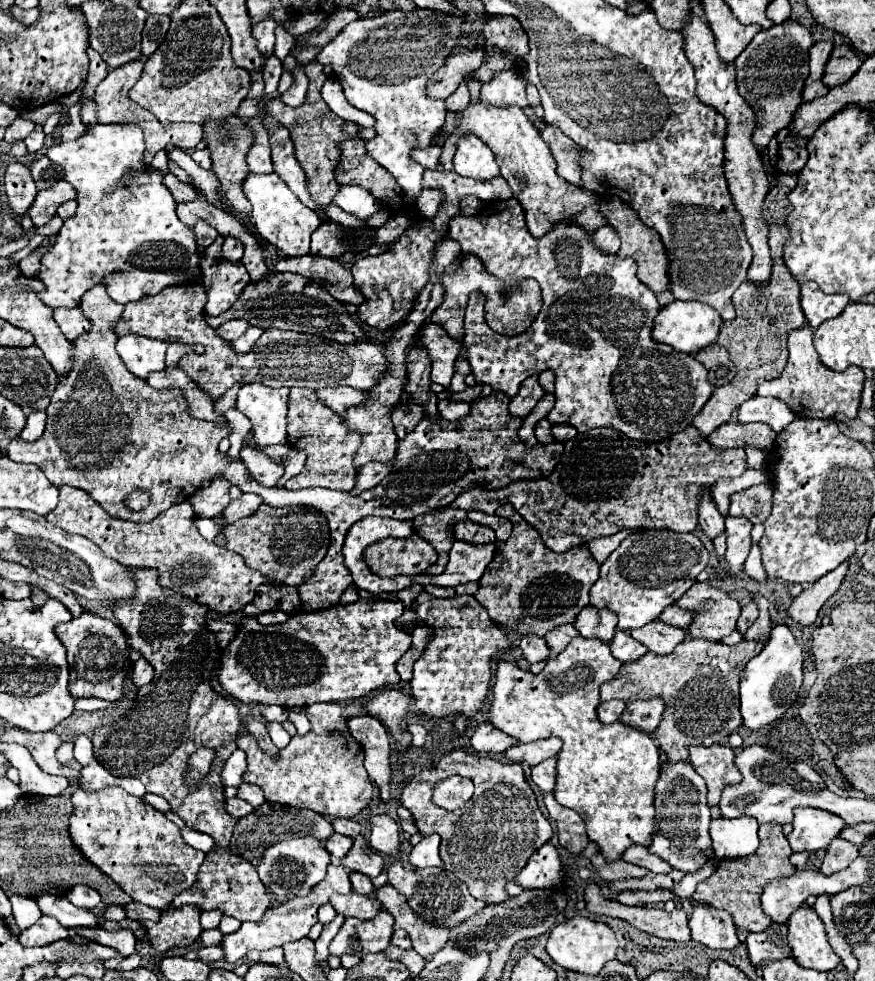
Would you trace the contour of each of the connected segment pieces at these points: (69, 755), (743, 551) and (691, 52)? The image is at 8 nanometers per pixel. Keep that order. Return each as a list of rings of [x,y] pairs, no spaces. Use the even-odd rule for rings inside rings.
[[[64,741],[64,743],[58,747],[56,757],[58,757],[60,763],[64,763],[64,765],[76,769],[76,771],[82,771],[82,765],[74,759],[74,745],[72,745],[72,741]]]
[[[726,517],[726,533],[728,533],[728,549],[726,549],[726,563],[730,577],[738,577],[744,569],[744,561],[750,553],[752,523],[736,517]]]
[[[692,17],[690,25],[680,29],[686,37],[686,57],[694,65],[696,71],[696,95],[704,105],[714,107],[718,113],[722,113],[728,121],[728,131],[726,131],[726,141],[724,141],[724,171],[730,187],[730,195],[736,201],[736,209],[740,209],[740,215],[744,217],[744,231],[748,237],[748,243],[754,249],[754,259],[748,269],[748,279],[754,283],[764,283],[770,277],[770,249],[768,249],[768,227],[764,225],[762,219],[762,201],[770,189],[770,181],[764,173],[760,151],[756,149],[752,141],[752,129],[756,127],[756,115],[752,113],[752,107],[740,97],[736,89],[736,73],[734,73],[734,63],[728,65],[720,61],[714,45],[714,35],[700,17]]]

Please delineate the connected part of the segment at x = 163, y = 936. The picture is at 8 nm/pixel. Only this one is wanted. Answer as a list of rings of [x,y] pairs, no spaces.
[[[184,907],[184,909],[164,909],[162,919],[158,923],[142,921],[152,947],[158,953],[164,953],[172,945],[190,947],[202,933],[200,927],[200,909]]]

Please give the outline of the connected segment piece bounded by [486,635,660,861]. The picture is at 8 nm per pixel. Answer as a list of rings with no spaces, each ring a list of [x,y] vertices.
[[[574,637],[568,647],[554,659],[548,659],[546,669],[538,675],[528,669],[520,669],[516,663],[498,661],[494,697],[490,709],[486,713],[486,721],[490,721],[502,733],[514,737],[518,743],[538,741],[550,735],[560,737],[562,749],[558,753],[558,781],[554,789],[554,797],[560,805],[574,809],[586,823],[588,837],[600,847],[602,855],[612,861],[618,859],[626,847],[632,843],[650,845],[654,831],[654,785],[660,773],[660,761],[656,753],[654,739],[640,731],[616,721],[616,725],[606,725],[598,721],[598,705],[600,705],[600,685],[618,675],[622,663],[610,653],[610,645],[598,639]]]

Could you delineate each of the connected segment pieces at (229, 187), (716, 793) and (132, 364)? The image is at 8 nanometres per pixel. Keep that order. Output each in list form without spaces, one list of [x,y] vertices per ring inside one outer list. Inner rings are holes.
[[[236,115],[228,117],[224,121],[208,121],[204,125],[204,137],[208,141],[208,149],[212,151],[212,171],[216,173],[216,177],[220,177],[220,183],[224,185],[228,205],[232,205],[232,211],[240,213],[240,217],[244,217],[244,221],[250,221],[252,209],[248,209],[248,199],[244,197],[244,193],[240,189],[240,181],[244,181],[244,177],[248,177],[248,173],[250,173],[244,157],[248,153],[248,145],[252,145],[252,133],[248,133],[246,121],[238,119]]]
[[[728,745],[690,747],[688,759],[708,785],[708,805],[710,807],[718,805],[724,785],[740,781],[740,773],[734,763],[734,751]]]
[[[134,334],[118,337],[116,343],[118,355],[126,363],[128,371],[140,379],[146,379],[154,371],[166,369],[164,355],[167,348],[168,344],[164,341]]]

